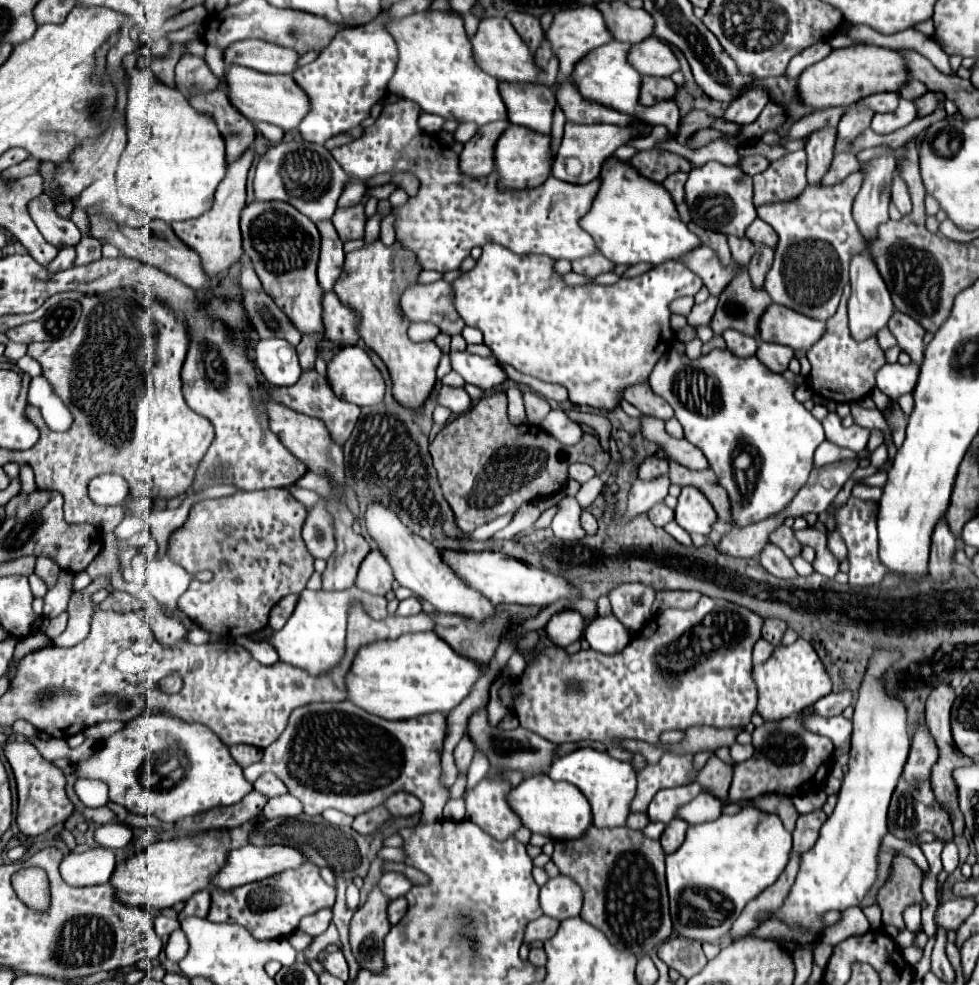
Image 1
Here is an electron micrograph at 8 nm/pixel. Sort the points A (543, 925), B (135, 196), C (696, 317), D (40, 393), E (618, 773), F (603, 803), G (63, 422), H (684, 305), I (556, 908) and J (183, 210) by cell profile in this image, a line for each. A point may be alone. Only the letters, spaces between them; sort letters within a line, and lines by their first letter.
A
B J
C
D G
E F
H
I

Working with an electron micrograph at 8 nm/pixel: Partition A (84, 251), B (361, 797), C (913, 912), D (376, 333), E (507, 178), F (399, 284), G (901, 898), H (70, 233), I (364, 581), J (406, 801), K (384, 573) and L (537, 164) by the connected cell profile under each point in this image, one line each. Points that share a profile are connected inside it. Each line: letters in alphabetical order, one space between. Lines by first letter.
A
B
C
D F
E L
G
H
I K
J

